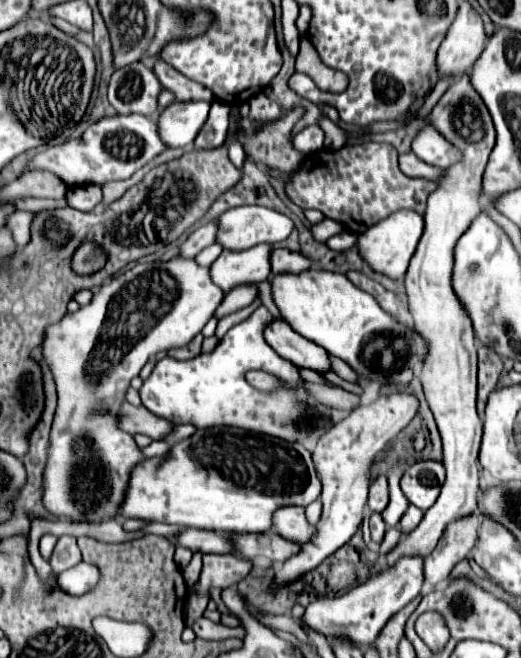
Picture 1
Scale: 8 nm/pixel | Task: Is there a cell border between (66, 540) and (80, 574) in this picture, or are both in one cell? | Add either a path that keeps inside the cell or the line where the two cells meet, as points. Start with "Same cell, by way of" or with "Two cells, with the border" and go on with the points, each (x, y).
Two cells, with the border (56, 576), (63, 574), (65, 571), (71, 570), (73, 567), (75, 567), (75, 565), (78, 565), (84, 559)

